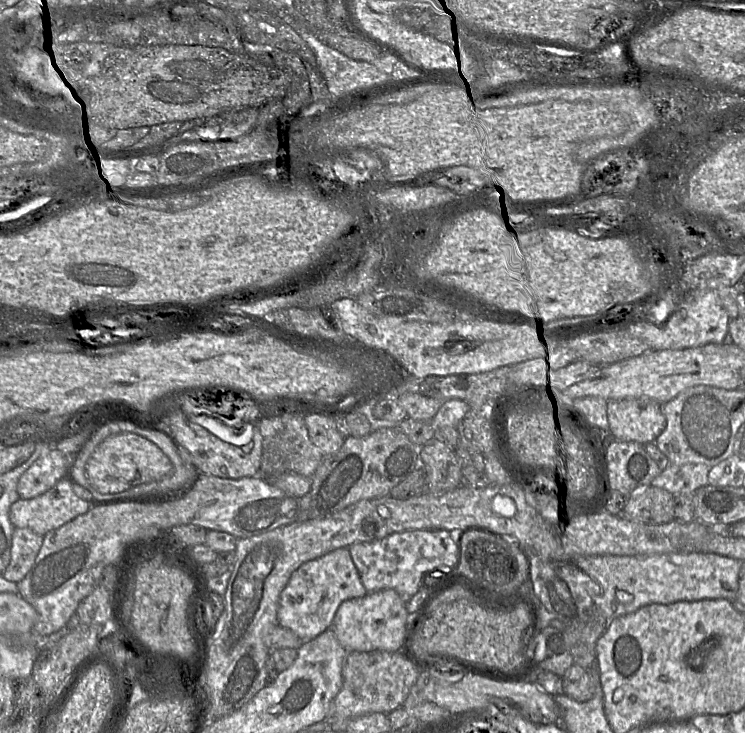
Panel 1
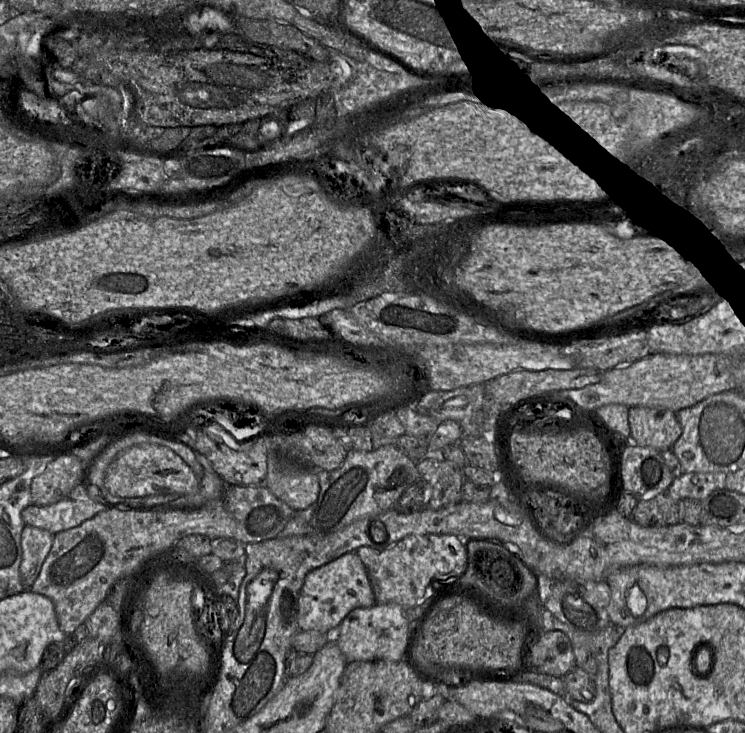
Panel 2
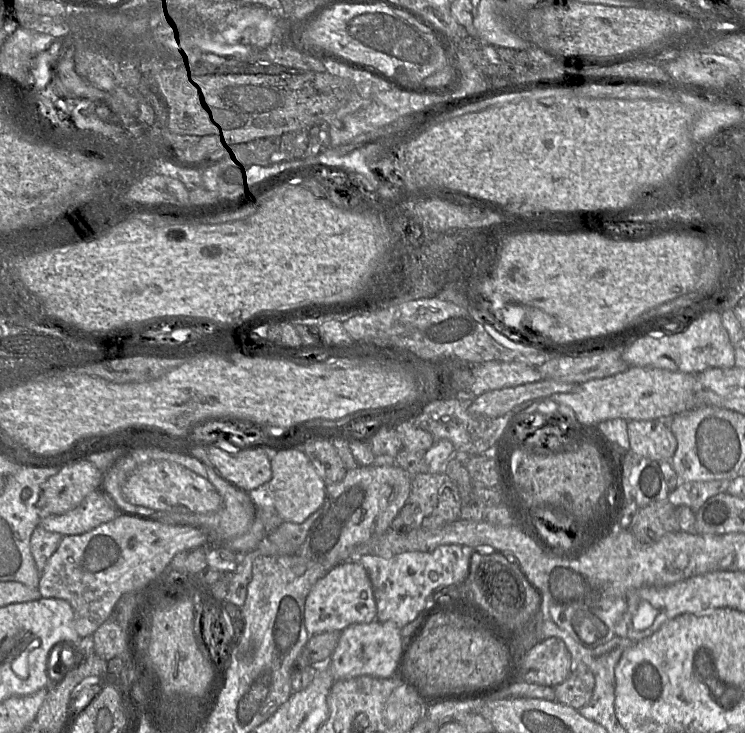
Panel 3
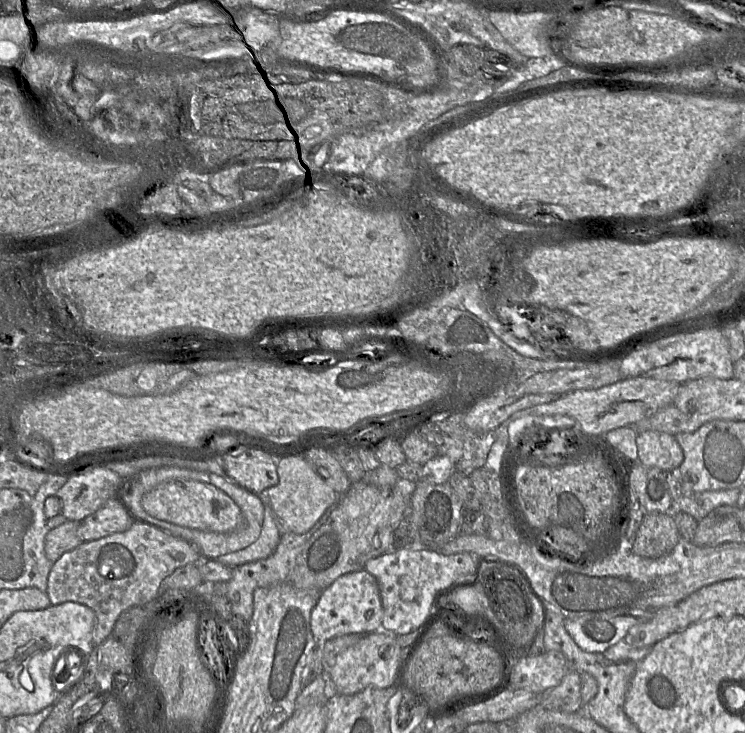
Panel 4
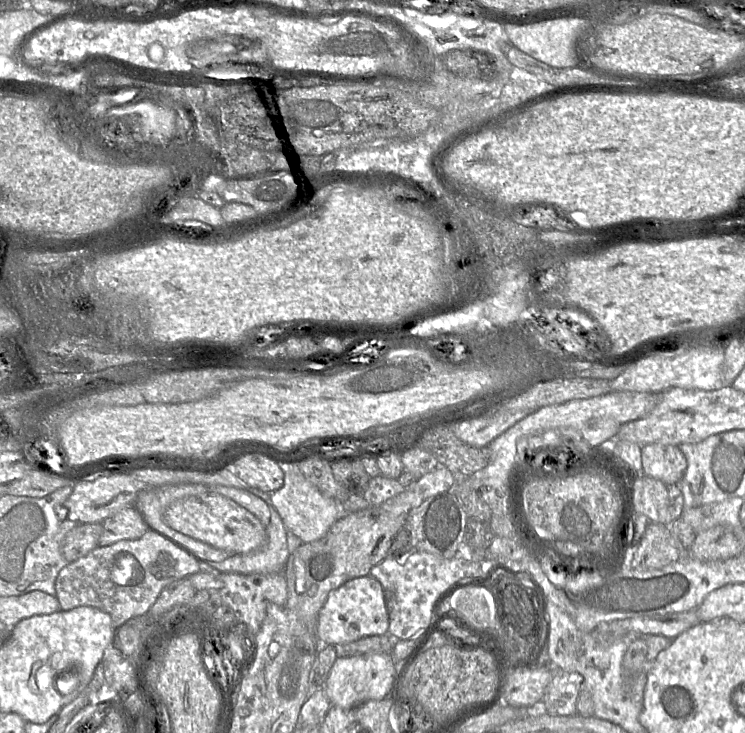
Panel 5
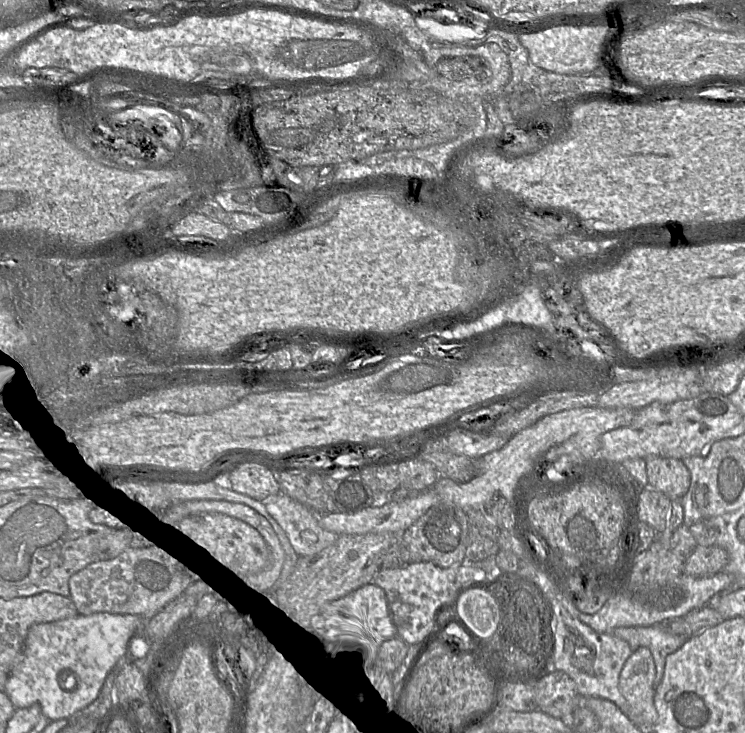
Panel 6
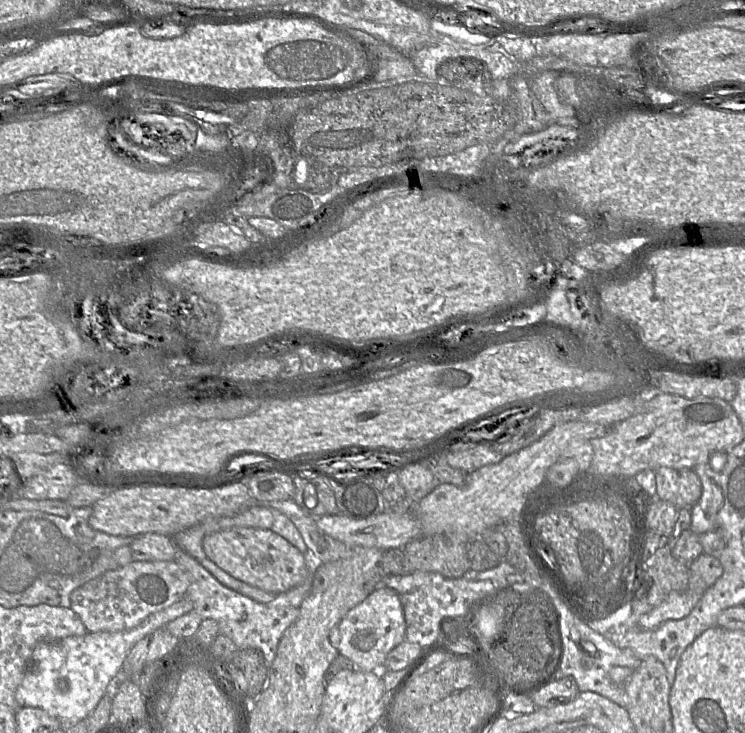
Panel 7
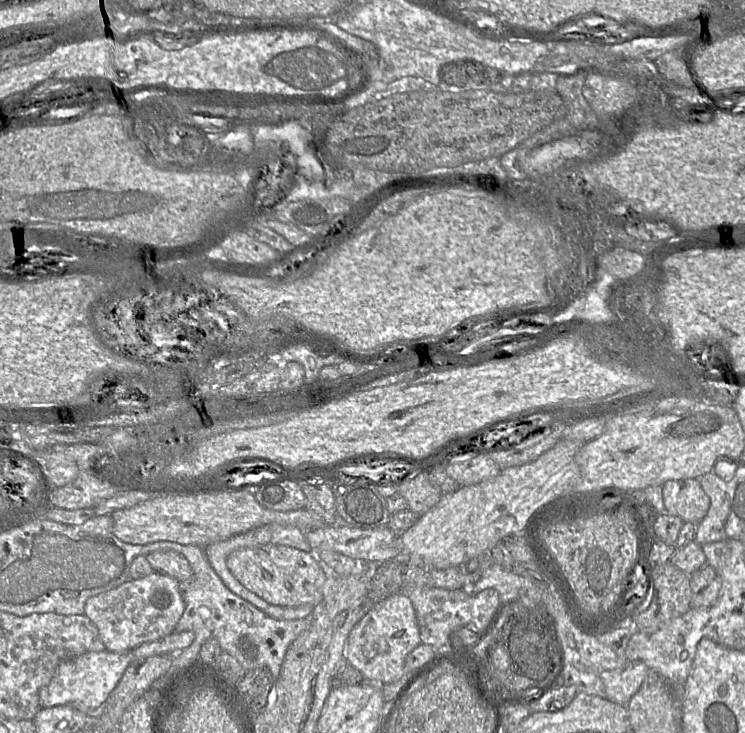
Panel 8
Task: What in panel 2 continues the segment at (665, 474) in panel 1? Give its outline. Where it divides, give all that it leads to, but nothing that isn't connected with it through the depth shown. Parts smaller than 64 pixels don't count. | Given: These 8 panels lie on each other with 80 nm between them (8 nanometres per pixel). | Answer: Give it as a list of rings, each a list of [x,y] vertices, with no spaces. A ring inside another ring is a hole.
[[[682,473],[675,477],[669,486],[667,493],[674,500],[696,499],[703,501],[716,489],[725,488],[726,473]]]

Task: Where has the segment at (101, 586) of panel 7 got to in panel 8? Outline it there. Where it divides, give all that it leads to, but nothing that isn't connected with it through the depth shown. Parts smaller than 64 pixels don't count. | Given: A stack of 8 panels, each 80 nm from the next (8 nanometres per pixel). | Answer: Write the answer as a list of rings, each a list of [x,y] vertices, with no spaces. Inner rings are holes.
[[[154,571],[89,598],[85,604],[84,615],[98,628],[105,649],[124,653],[175,631],[184,608],[180,582],[162,572]]]

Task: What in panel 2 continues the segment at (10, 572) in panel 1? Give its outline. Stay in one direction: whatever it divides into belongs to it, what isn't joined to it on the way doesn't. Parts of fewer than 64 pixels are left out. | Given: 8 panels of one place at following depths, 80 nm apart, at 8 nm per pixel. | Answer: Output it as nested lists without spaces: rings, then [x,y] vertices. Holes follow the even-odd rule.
[[[25,526],[21,533],[22,561],[20,565],[20,575],[25,589],[30,589],[34,580],[38,576],[43,562],[45,561],[54,540],[54,534],[33,526]]]

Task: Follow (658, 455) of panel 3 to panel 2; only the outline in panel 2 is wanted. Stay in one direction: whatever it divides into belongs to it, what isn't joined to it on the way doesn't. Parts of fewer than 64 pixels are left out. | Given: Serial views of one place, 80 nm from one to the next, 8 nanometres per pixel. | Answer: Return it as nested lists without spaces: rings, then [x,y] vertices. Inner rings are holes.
[[[629,407],[628,423],[634,444],[659,452],[671,450],[682,432],[676,412],[664,408]]]

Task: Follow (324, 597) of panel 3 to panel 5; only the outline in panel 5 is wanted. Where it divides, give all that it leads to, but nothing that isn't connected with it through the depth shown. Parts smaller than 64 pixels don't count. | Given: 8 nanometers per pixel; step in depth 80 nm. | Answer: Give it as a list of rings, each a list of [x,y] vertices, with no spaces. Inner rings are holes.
[[[366,575],[350,579],[328,594],[317,617],[315,635],[321,645],[335,646],[365,636],[387,635],[388,628],[384,589],[378,580]]]

